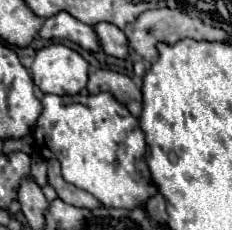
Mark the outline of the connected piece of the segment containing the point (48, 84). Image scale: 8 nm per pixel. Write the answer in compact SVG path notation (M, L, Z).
M54 43L36 53L30 73L40 93L78 95L88 81L88 63L70 47Z

